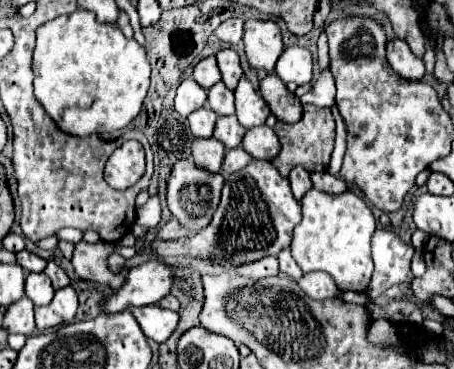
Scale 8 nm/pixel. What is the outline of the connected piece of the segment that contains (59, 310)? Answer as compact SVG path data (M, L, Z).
M69 285L55 291L55 297L49 305L35 307L35 323L39 331L45 331L63 323L71 323L75 313L77 313L77 293Z

